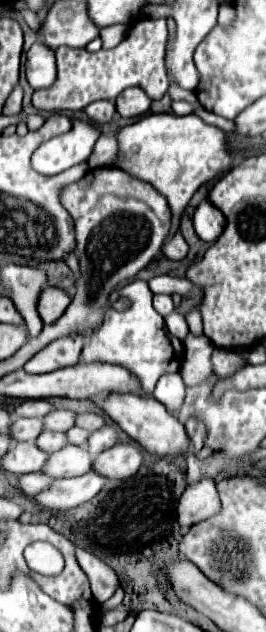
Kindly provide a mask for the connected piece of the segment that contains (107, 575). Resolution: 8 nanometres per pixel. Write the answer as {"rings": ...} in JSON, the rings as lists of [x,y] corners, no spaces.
{"rings":[[[77,548],[77,560],[79,560],[79,566],[83,568],[83,572],[89,576],[93,598],[99,604],[109,600],[115,594],[115,590],[119,588],[119,578],[113,572],[113,568],[109,568],[103,560],[93,556],[85,548]]]}

